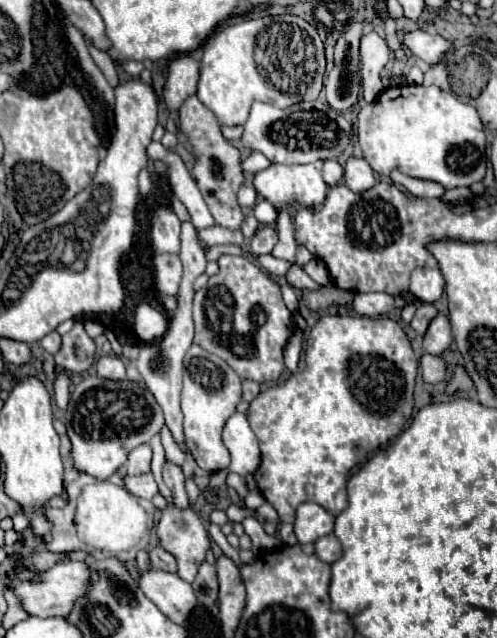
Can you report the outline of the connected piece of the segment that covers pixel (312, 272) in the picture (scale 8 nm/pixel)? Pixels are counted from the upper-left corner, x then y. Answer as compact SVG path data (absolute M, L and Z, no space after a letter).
M312 259L308 265L304 265L304 271L318 283L318 285L328 285L330 283L330 275L326 265L322 265L322 261Z

